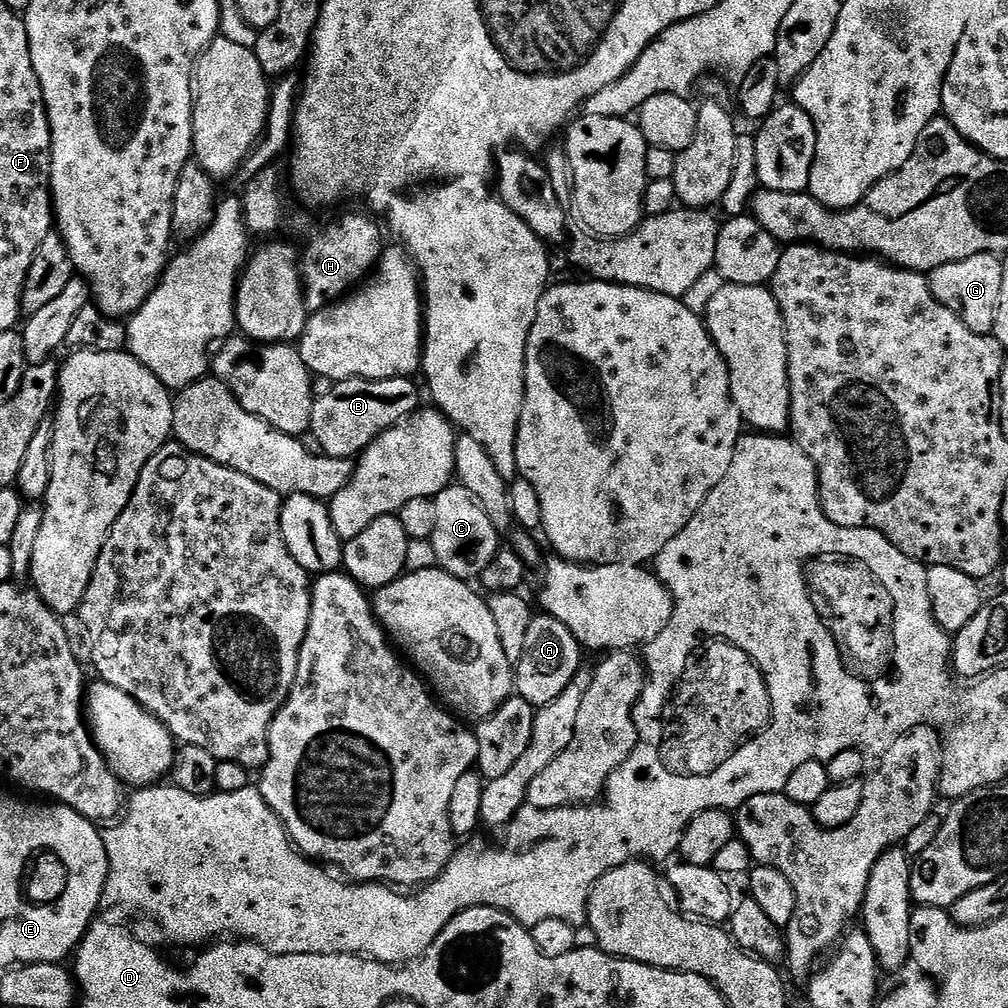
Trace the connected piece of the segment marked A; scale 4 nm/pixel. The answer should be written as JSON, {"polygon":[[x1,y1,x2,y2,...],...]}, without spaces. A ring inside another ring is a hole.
{"polygon":[[547,614,533,615,530,630,526,634,526,646,522,646,522,658,515,661,514,664,515,695,521,696,533,706,554,702,554,698,558,698,558,694,562,694,562,690,566,690,566,686,570,686,570,682,580,671,582,667,580,652,582,653,582,645,558,618]]}

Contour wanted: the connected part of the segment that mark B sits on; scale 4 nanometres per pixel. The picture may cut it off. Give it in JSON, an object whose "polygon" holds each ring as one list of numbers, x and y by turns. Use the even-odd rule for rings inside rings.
{"polygon":[[395,376,389,380,349,378,333,383,330,394,315,397,310,422,314,438,322,445,323,455,339,460,352,460,411,412,421,407,420,392,415,379]]}

